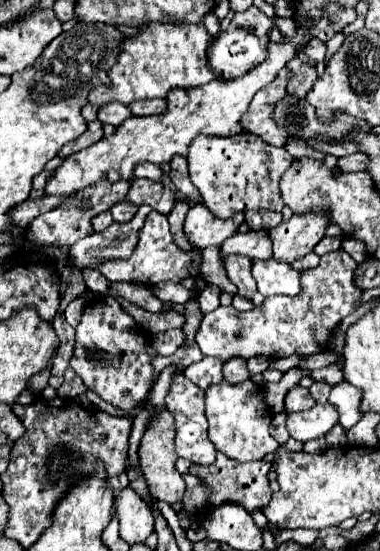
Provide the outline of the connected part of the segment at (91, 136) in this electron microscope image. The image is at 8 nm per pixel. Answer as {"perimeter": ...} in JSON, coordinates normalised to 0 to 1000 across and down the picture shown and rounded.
{"perimeter":[[[255,216],[234,220],[229,223],[229,238],[208,252],[197,252],[192,260],[176,260],[171,267],[161,267],[155,285],[171,289],[171,285],[182,285],[182,281],[192,281],[192,278],[203,278],[203,274],[213,274],[213,270],[255,260],[266,249],[271,249],[271,227],[266,227],[266,220],[255,220]]]}

